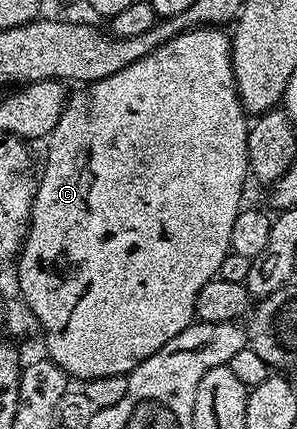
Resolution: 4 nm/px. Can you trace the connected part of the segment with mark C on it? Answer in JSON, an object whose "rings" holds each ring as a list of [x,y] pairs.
{"rings":[[[220,26],[189,28],[170,42],[158,46],[144,60],[110,74],[110,78],[94,80],[87,85],[80,100],[69,95],[64,105],[64,115],[58,118],[52,135],[47,137],[48,161],[44,173],[39,173],[36,196],[32,200],[32,222],[28,225],[28,237],[18,253],[18,278],[22,282],[22,294],[36,315],[39,331],[44,332],[44,344],[48,347],[47,359],[53,360],[69,377],[77,381],[93,380],[103,376],[127,376],[150,354],[162,350],[170,338],[182,334],[196,316],[196,303],[202,286],[215,279],[222,262],[232,251],[230,233],[234,218],[238,218],[244,196],[244,183],[250,180],[247,160],[247,136],[249,117],[236,93],[232,69],[232,41],[229,33]]]}

